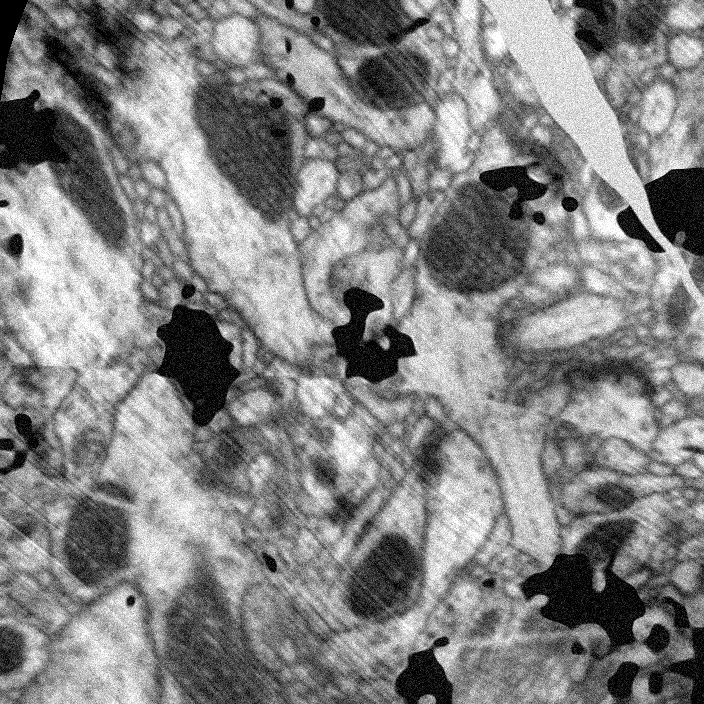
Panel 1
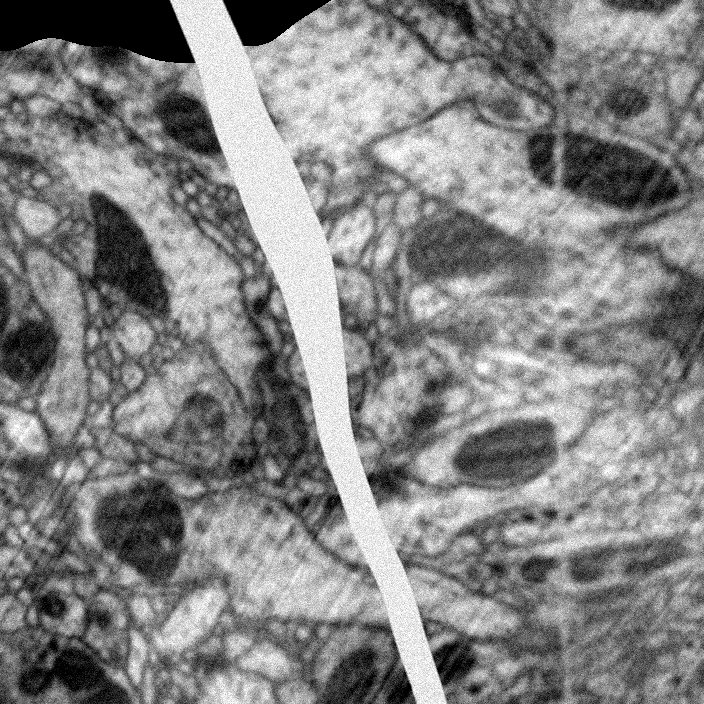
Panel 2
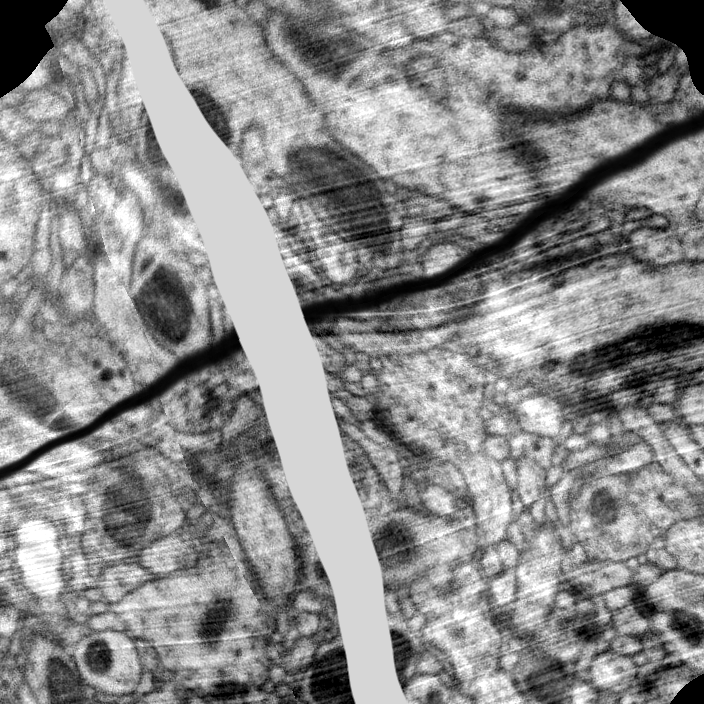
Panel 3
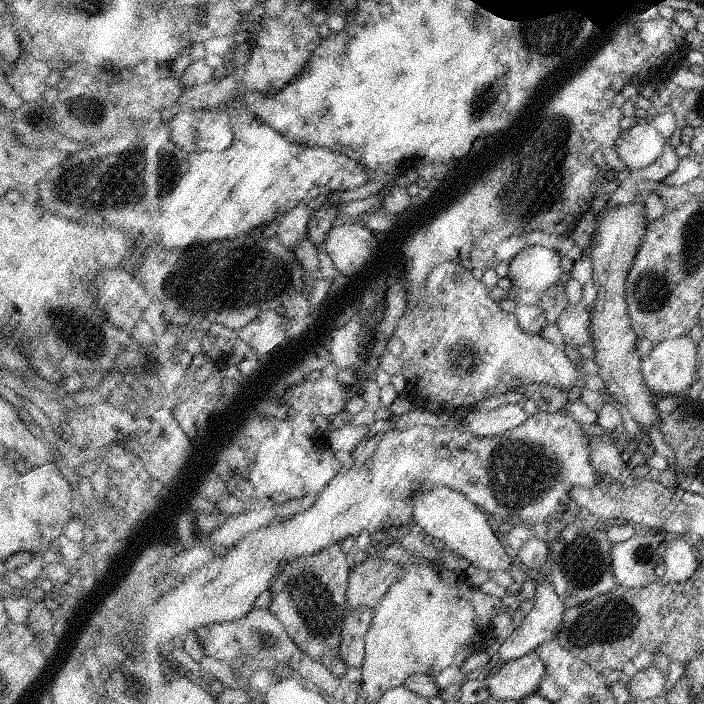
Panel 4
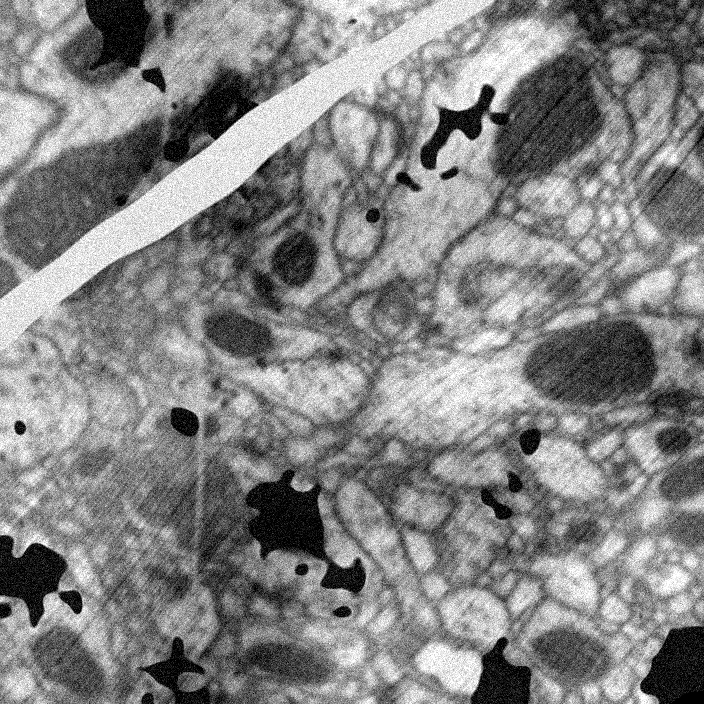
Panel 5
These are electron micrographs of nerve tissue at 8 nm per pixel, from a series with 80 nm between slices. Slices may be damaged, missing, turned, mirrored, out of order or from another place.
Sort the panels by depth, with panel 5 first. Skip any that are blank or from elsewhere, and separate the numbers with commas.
5, 1, 2, 4, 3

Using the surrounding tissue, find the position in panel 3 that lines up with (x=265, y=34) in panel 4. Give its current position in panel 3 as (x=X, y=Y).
(x=559, y=44)

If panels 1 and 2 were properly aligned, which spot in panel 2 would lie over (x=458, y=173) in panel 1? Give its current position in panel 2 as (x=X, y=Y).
(x=88, y=471)

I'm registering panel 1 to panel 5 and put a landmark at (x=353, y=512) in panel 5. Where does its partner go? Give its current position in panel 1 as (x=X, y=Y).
(x=603, y=494)

